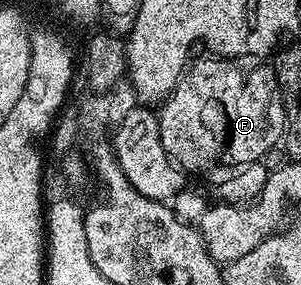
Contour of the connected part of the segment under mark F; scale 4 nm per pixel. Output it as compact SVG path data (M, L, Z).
M209 59L213 60L194 63L160 105L158 130L165 154L171 161L189 168L213 168L216 164L244 166L264 161L264 156L282 143L285 134L285 102L281 98L281 87L277 85L276 71L270 65L268 68L265 62Z

